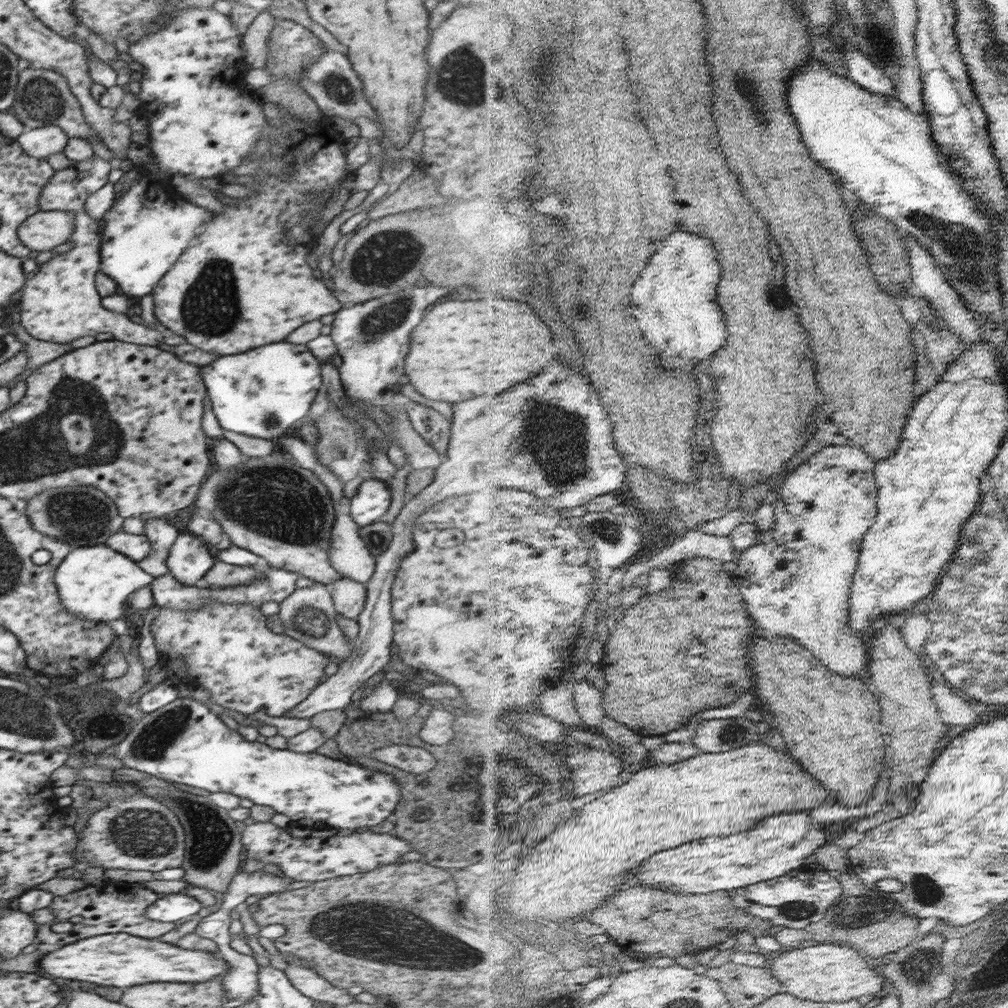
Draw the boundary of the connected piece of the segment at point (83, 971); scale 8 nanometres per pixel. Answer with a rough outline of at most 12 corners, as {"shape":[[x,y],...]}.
{"shape":[[116,933],[54,950],[54,978],[130,988],[206,982],[212,953]]}

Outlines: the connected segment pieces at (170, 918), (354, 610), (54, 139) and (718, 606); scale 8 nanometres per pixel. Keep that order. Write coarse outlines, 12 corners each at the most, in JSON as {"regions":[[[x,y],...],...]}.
{"regions":[[[161,896],[146,917],[178,922],[198,915],[203,905],[194,897]],[[341,578],[329,587],[336,613],[357,619],[367,586]],[[58,126],[25,128],[15,139],[26,154],[47,159],[69,137]],[[726,562],[679,566],[610,634],[606,716],[666,736],[756,686]]]}

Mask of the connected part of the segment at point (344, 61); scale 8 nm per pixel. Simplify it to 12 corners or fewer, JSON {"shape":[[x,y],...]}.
{"shape":[[324,48],[299,78],[328,116],[377,120],[347,56]]}

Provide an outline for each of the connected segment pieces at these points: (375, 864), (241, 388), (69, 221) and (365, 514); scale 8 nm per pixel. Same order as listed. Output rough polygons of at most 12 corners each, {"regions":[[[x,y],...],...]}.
{"regions":[[[270,821],[242,827],[247,858],[293,882],[396,863],[411,846],[358,830],[294,839]],[[304,344],[200,368],[220,427],[278,438],[323,386]],[[38,211],[17,230],[30,250],[46,252],[69,241],[75,216]],[[364,481],[350,499],[360,527],[381,520],[392,502],[384,481]]]}

